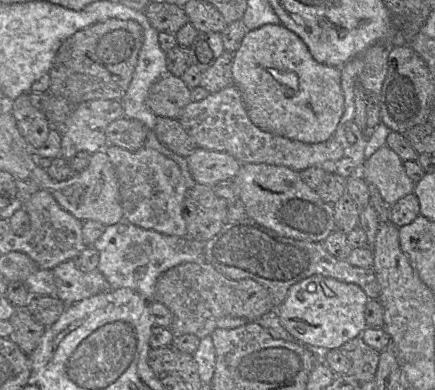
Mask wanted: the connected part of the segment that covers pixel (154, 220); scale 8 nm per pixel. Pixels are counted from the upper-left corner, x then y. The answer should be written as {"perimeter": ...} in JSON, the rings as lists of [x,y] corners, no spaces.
{"perimeter":[[[107,145],[104,150],[116,171],[123,216],[132,224],[146,230],[186,237],[187,226],[182,209],[188,187],[177,163],[147,147],[129,151],[115,145]]]}

